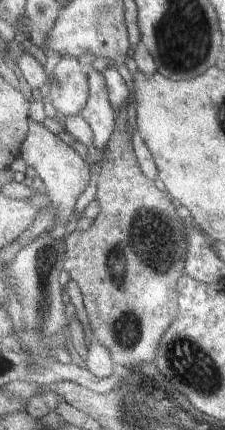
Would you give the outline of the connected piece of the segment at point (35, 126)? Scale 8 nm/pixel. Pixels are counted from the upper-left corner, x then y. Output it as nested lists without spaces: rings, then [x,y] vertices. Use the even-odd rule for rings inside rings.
[[[33,119],[30,120],[30,129],[20,151],[20,157],[27,165],[35,169],[36,174],[45,185],[50,202],[57,207],[55,225],[68,223],[69,217],[75,213],[75,203],[77,203],[79,195],[87,189],[89,181],[91,181],[89,165],[73,147],[69,147],[57,135],[49,132],[43,123],[37,123]]]

